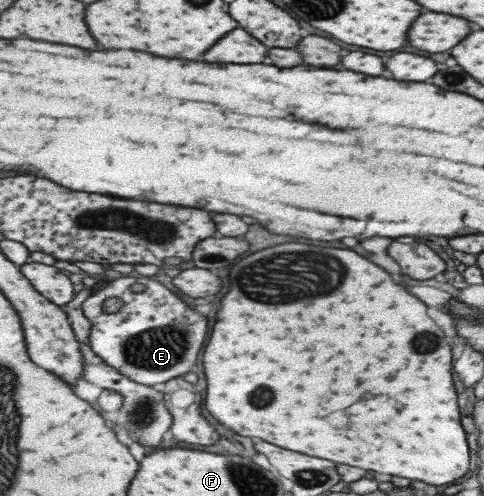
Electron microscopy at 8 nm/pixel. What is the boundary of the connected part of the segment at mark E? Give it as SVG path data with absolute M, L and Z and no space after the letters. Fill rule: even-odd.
M142 275L117 276L110 285L102 289L93 289L92 297L83 304L86 316L93 321L90 333L90 345L92 350L102 357L110 366L118 369L130 379L144 385L158 385L158 383L169 382L190 373L192 367L198 363L198 355L202 347L206 345L206 337L210 333L210 321L206 315L200 315L194 307L190 307L180 295L176 295L172 289L168 289L164 283L149 279ZM141 283L144 289L141 292L132 291L132 285ZM108 297L117 297L122 300L123 305L114 313L104 311L104 301Z

